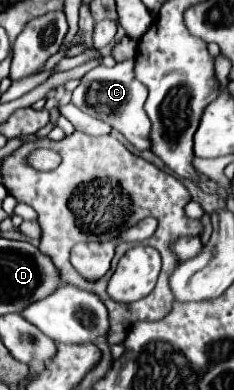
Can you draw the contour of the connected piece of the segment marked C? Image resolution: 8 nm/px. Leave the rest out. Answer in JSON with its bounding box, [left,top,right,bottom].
[72,58,150,150]

